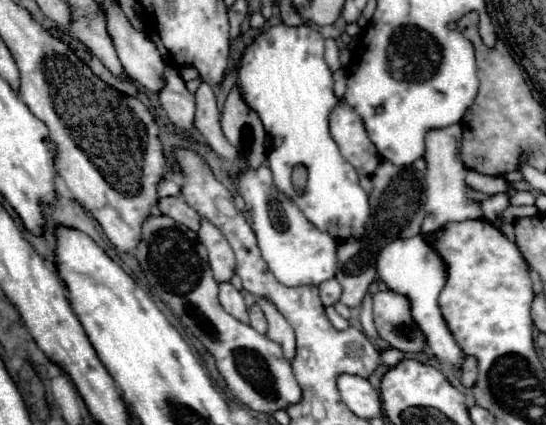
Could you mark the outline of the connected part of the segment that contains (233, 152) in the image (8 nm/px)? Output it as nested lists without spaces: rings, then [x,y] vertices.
[[[200,83],[196,91],[196,117],[194,127],[204,135],[206,143],[220,155],[230,161],[238,157],[238,149],[230,145],[220,127],[220,111],[216,107],[216,93],[208,83]]]

